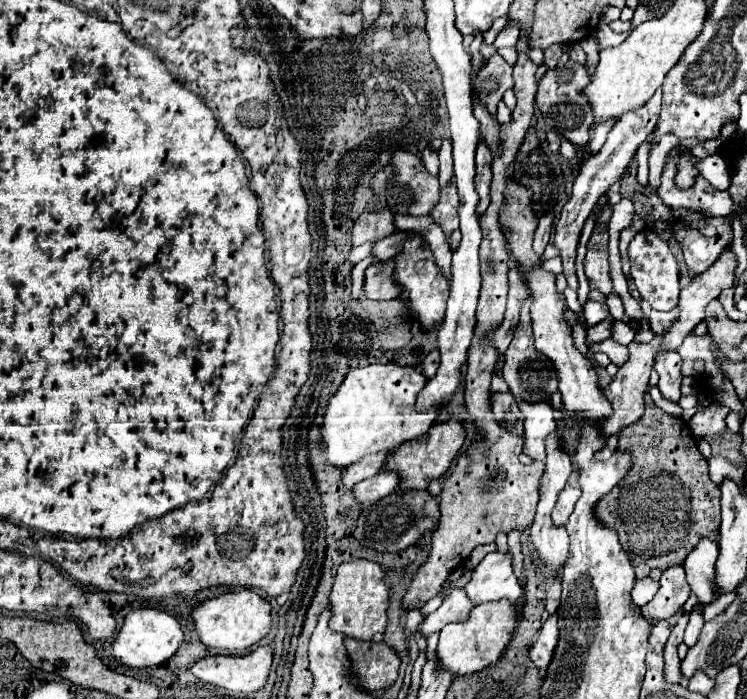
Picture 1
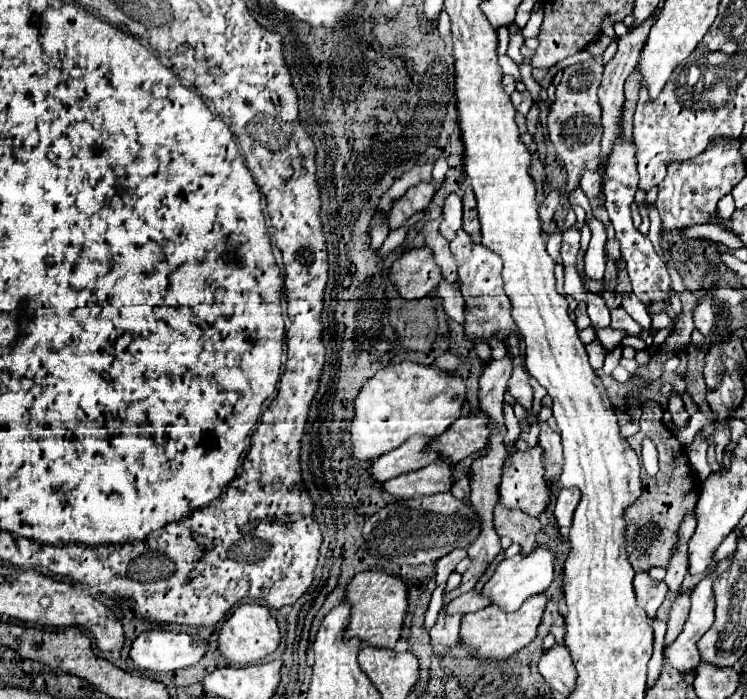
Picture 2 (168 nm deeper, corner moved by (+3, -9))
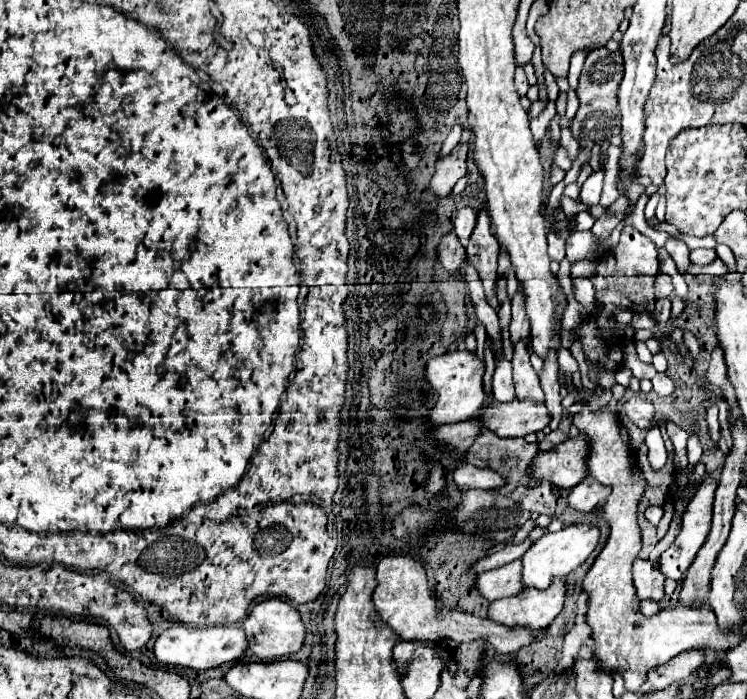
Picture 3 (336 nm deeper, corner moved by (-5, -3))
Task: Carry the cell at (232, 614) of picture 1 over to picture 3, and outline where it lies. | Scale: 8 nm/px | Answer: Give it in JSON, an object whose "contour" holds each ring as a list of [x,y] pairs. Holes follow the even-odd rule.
{"contour":[[[267,599],[267,601],[257,603],[253,611],[249,613],[249,617],[243,621],[243,629],[249,639],[249,649],[259,659],[279,659],[279,657],[301,651],[305,643],[305,635],[307,635],[299,611],[291,603],[281,601],[281,599]]]}

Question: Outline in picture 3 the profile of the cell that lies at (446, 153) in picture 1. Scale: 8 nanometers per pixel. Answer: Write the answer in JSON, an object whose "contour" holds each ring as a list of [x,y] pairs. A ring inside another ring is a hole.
{"contour":[[[463,207],[459,213],[457,213],[457,219],[454,220],[454,232],[457,233],[457,237],[463,241],[463,245],[467,245],[469,237],[471,237],[471,231],[477,223],[477,213],[469,207]]]}

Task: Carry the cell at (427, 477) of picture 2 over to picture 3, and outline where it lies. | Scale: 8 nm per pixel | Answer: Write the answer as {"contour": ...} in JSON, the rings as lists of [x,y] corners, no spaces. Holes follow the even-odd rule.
{"contour":[[[469,463],[457,467],[453,477],[461,489],[499,489],[501,485],[505,485],[505,477],[501,477],[499,473],[491,469],[479,469]]]}

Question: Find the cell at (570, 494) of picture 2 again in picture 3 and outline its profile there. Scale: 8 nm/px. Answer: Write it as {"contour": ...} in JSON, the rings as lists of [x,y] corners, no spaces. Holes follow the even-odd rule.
{"contour":[[[585,477],[577,487],[571,489],[569,505],[581,513],[591,513],[597,505],[601,505],[609,497],[611,489],[601,485],[593,477]]]}

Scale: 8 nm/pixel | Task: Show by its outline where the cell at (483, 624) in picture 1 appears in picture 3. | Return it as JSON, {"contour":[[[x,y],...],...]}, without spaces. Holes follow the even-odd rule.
{"contour":[[[555,577],[547,589],[523,589],[515,597],[493,601],[489,607],[489,619],[509,625],[509,627],[529,625],[531,629],[545,629],[561,613],[563,603],[565,603],[565,579]]]}

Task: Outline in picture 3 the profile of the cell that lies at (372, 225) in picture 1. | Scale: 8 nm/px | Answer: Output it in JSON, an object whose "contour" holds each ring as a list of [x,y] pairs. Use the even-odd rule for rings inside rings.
{"contour":[[[459,143],[449,155],[437,161],[437,171],[431,179],[431,191],[445,197],[453,191],[455,183],[467,173],[467,153],[469,143]]]}

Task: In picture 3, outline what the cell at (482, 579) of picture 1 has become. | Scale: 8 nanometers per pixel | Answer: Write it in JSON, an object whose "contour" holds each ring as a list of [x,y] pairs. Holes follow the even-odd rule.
{"contour":[[[569,525],[557,533],[547,533],[521,557],[523,559],[523,587],[545,589],[551,577],[567,577],[575,567],[579,567],[599,543],[599,527],[593,525]]]}

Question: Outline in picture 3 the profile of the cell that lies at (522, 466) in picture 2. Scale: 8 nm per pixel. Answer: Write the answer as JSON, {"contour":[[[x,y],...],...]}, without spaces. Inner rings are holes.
{"contour":[[[585,435],[567,439],[553,451],[539,453],[533,459],[533,477],[551,481],[555,489],[571,489],[589,475],[589,449],[589,439]]]}

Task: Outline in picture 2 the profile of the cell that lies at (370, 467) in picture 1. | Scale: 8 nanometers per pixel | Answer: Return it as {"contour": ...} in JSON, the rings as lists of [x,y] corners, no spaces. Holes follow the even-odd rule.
{"contour":[[[413,435],[407,443],[403,443],[401,447],[381,455],[379,459],[375,459],[369,467],[369,475],[373,481],[377,483],[383,483],[383,481],[389,481],[397,475],[403,475],[403,473],[411,473],[411,471],[417,471],[429,463],[435,463],[437,461],[437,453],[435,451],[425,451],[423,449],[427,447],[431,439],[423,437],[423,435]]]}

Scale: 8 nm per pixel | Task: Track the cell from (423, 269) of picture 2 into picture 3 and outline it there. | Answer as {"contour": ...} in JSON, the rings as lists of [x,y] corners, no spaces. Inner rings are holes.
{"contour":[[[447,233],[443,239],[441,239],[441,245],[439,245],[439,263],[449,271],[449,273],[455,273],[459,271],[461,263],[465,261],[467,253],[465,253],[465,247],[461,245],[461,241],[457,239],[455,233]]]}

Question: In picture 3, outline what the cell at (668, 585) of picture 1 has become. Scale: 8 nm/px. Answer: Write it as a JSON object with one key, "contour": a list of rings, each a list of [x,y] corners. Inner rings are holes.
{"contour":[[[705,475],[695,497],[687,505],[681,533],[677,535],[673,545],[661,555],[661,573],[665,577],[679,581],[687,573],[701,545],[705,543],[705,537],[709,535],[709,525],[711,525],[715,489],[717,489],[717,481],[711,475]]]}

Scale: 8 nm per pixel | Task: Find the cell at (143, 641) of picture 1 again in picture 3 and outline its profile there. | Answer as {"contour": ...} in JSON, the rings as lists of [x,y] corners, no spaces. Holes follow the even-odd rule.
{"contour":[[[175,625],[171,629],[165,629],[157,641],[155,641],[155,657],[165,663],[165,665],[179,665],[179,667],[189,667],[197,671],[207,671],[221,667],[225,663],[237,661],[243,657],[243,653],[249,649],[245,631],[241,627],[197,627],[189,629],[183,625]]]}

